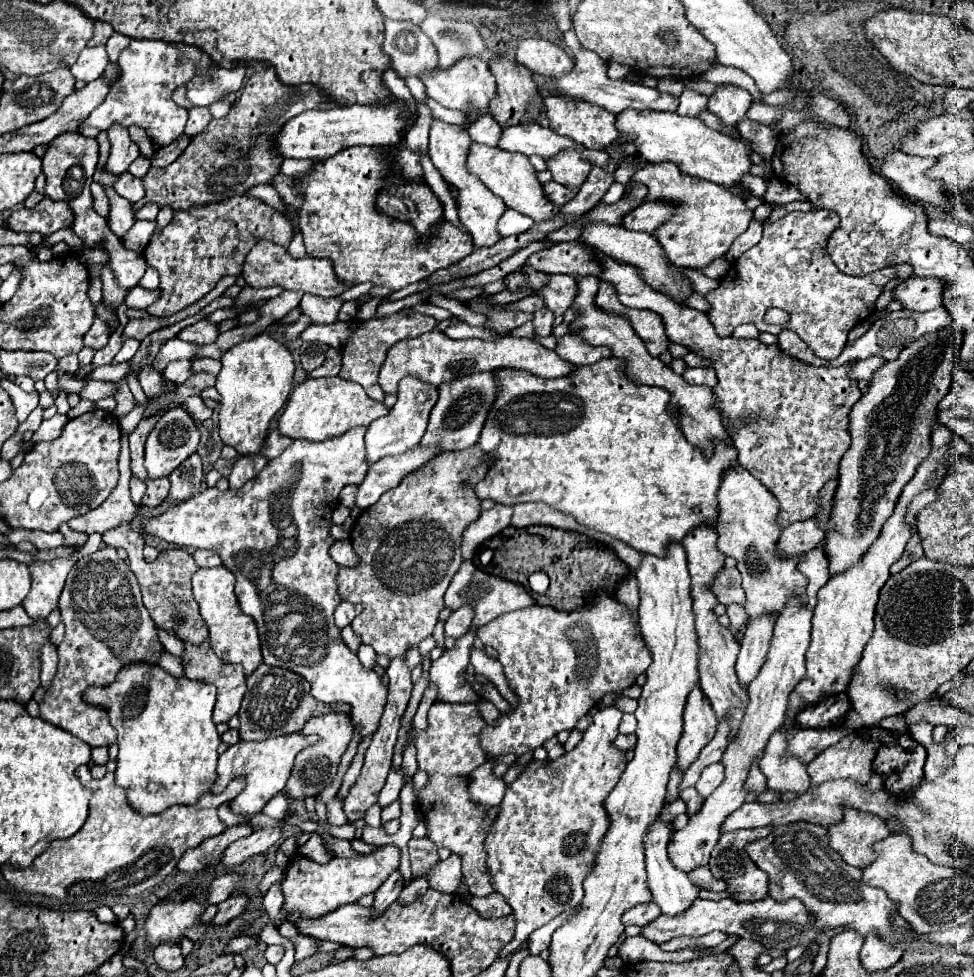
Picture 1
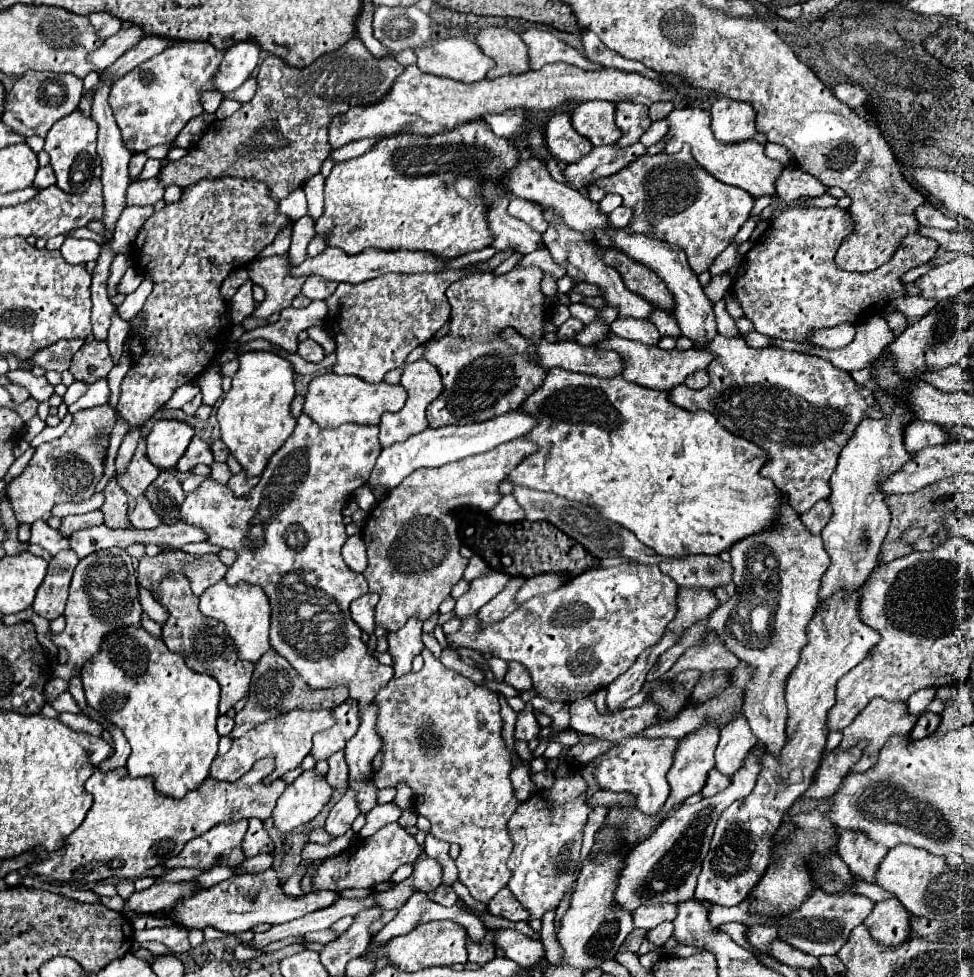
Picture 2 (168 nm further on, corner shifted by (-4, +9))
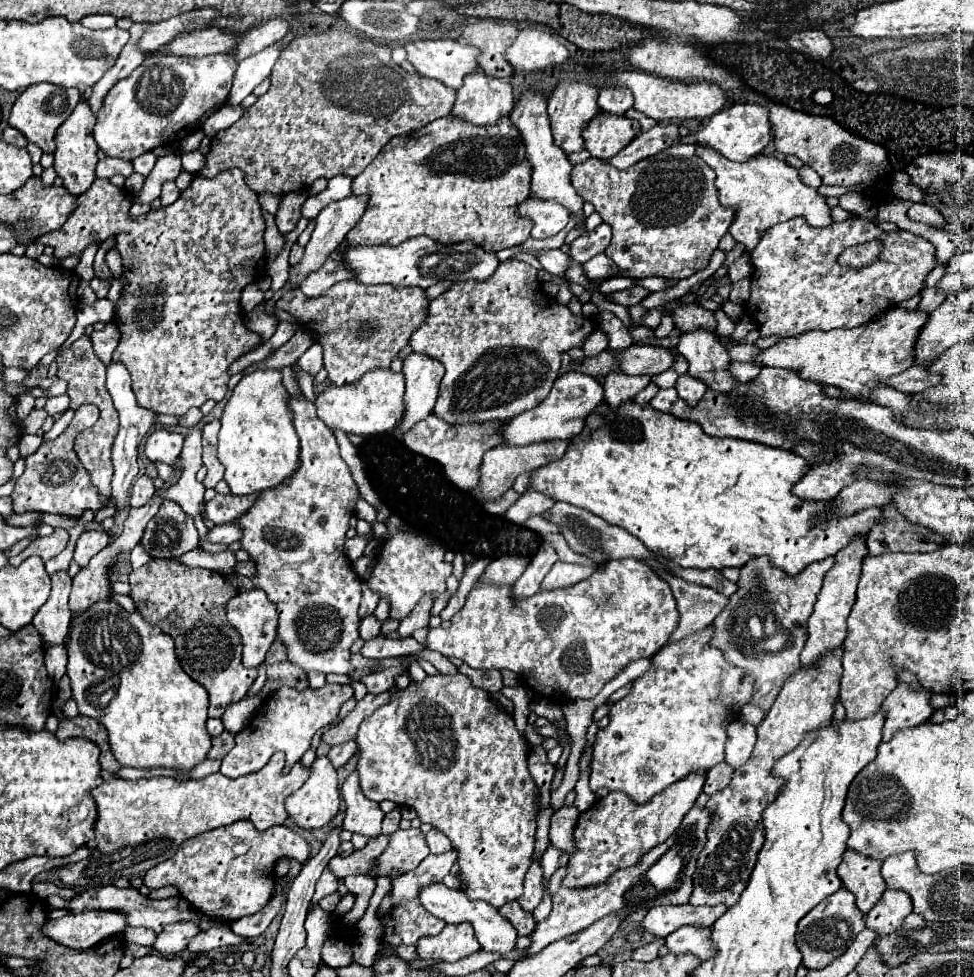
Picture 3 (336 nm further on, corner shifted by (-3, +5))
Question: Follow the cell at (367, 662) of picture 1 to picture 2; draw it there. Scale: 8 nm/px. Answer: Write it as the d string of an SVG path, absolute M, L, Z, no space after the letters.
M366 593L360 599L356 599L350 605L350 613L352 619L358 623L358 627L362 627L362 631L366 631L368 635L374 633L374 607L378 603L378 595L376 593Z

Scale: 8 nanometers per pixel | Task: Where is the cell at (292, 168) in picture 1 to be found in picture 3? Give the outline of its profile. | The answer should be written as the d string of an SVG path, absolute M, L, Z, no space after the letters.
M477 71L463 81L449 115L475 125L495 125L501 117L507 117L513 107L515 99L509 81L491 79L483 71Z

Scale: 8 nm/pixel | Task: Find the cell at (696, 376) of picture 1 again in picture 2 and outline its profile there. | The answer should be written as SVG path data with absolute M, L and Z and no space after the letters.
M696 371L696 373L692 373L684 383L686 383L686 387L690 387L690 389L704 389L704 387L710 383L710 377L708 377L706 371Z

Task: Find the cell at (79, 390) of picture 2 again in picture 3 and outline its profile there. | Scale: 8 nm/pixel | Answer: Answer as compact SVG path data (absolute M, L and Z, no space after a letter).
M59 395L59 397L51 397L45 405L47 413L49 415L55 415L55 413L63 413L69 409L69 397L67 395Z

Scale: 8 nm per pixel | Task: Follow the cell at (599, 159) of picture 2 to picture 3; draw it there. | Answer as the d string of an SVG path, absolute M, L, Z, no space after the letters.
M657 123L651 131L639 133L617 155L613 155L611 159L603 159L603 163L615 169L627 169L627 167L633 167L637 161L657 155L659 151L671 147L677 139L679 139L679 131L675 123Z

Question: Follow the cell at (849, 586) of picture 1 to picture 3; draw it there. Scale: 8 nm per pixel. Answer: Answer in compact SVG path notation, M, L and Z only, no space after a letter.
M839 645L821 655L811 667L799 667L785 679L767 717L757 725L757 745L753 755L743 767L735 769L731 783L723 791L711 795L707 801L707 807L713 811L713 821L709 825L707 845L699 855L697 871L693 875L693 895L689 899L691 905L723 903L725 907L731 907L731 903L739 901L757 863L757 855L765 843L763 811L785 787L785 779L773 777L771 769L783 755L793 751L809 731L831 725L835 701L839 697L843 651L843 645Z

